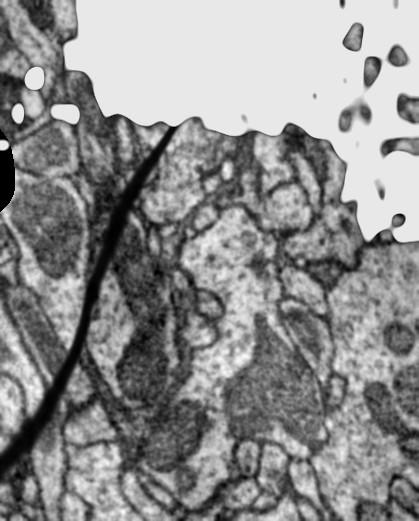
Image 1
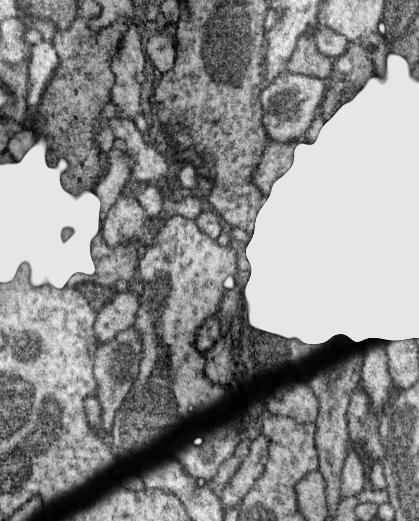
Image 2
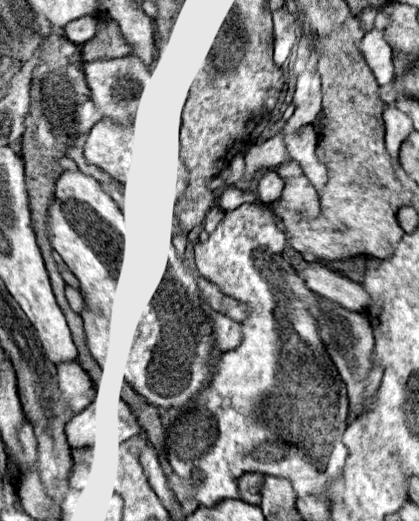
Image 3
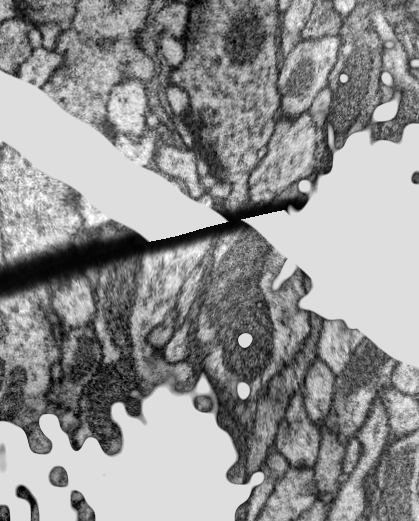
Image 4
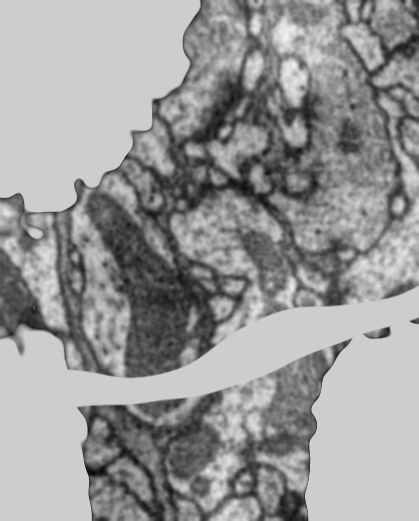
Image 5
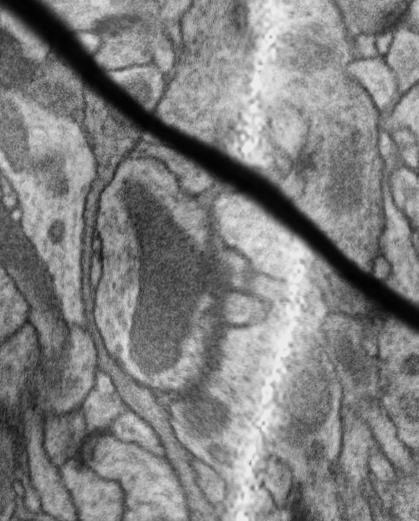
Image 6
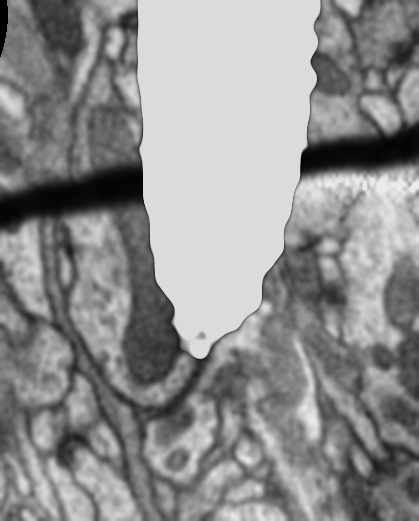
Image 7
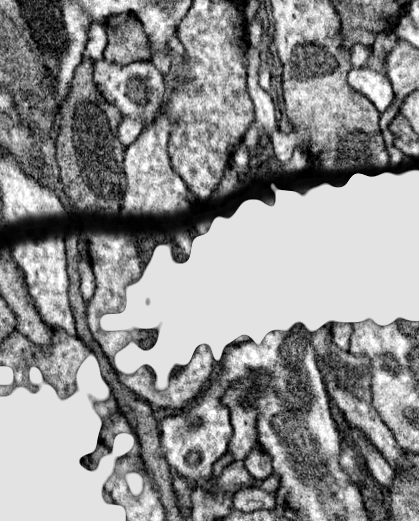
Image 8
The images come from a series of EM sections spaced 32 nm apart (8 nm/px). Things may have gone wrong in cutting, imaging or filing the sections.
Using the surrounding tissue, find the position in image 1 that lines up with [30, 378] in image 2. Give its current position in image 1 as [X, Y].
[398, 368]

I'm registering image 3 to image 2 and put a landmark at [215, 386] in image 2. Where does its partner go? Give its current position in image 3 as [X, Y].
[230, 352]

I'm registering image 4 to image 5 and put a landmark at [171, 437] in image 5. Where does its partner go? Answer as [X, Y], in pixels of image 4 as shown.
[239, 419]

